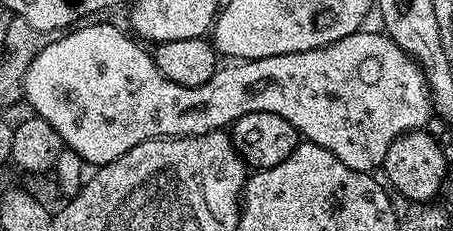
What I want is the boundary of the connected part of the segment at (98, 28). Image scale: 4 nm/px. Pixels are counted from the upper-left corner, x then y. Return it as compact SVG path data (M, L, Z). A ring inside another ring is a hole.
M90 23L79 24L41 46L26 72L24 101L34 108L31 110L36 116L48 119L56 135L62 137L63 146L82 157L90 167L112 163L120 159L120 155L132 151L132 147L157 137L195 137L222 131L244 115L268 111L280 115L280 119L288 119L305 140L332 151L332 155L348 167L370 173L381 166L384 155L388 155L388 147L392 147L396 138L423 128L427 124L425 121L432 117L430 86L426 84L422 69L382 31L359 31L312 51L239 60L227 64L230 65L227 69L226 66L218 68L212 79L200 83L200 87L184 87L160 75L151 50L139 44L125 28L86 24Z

